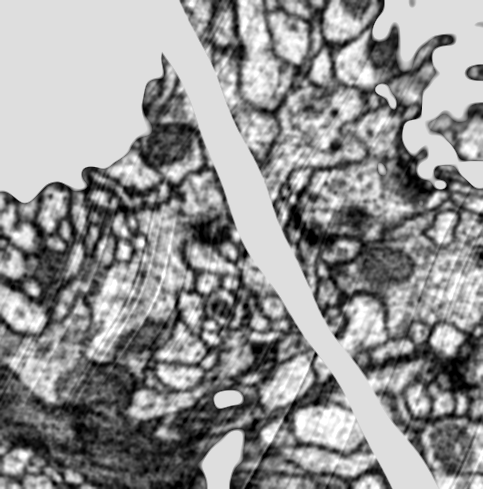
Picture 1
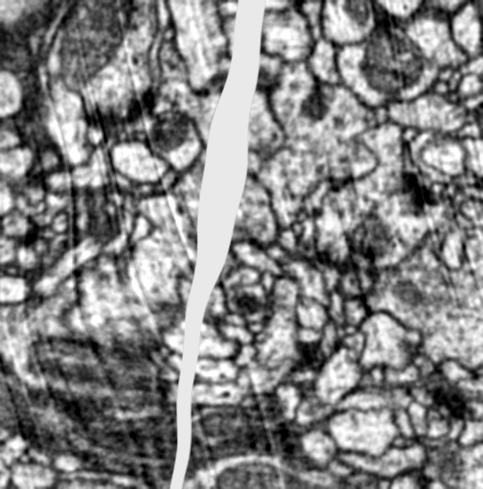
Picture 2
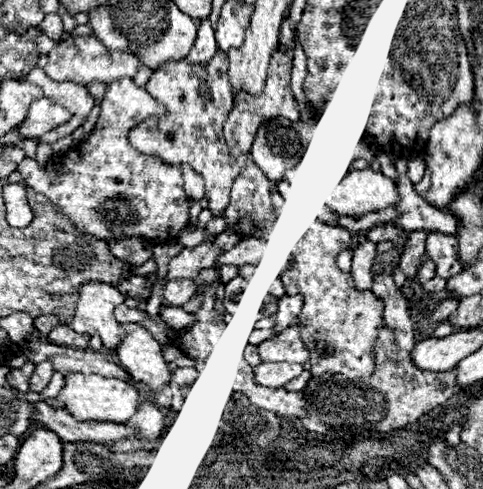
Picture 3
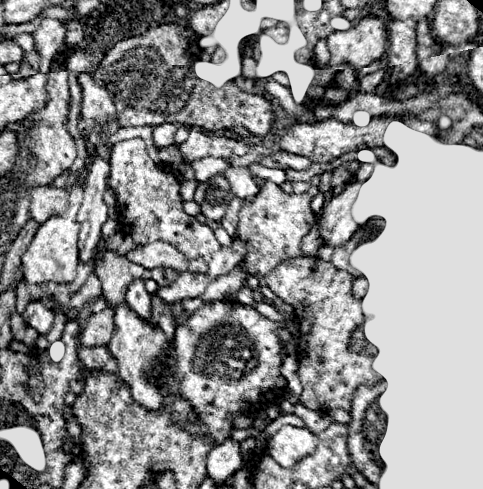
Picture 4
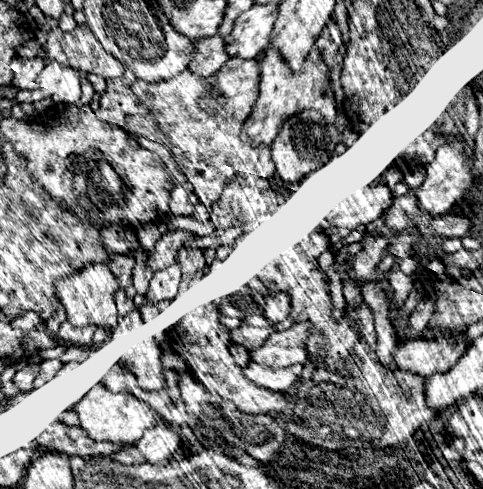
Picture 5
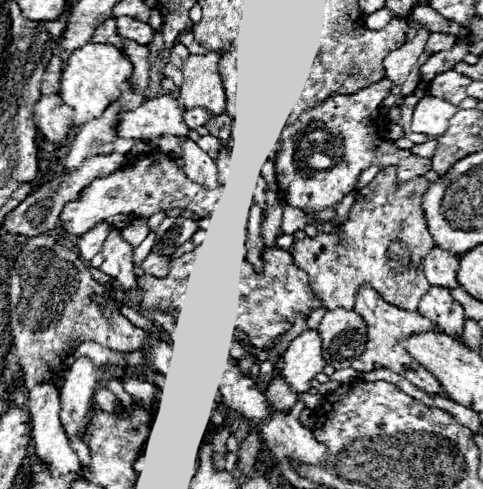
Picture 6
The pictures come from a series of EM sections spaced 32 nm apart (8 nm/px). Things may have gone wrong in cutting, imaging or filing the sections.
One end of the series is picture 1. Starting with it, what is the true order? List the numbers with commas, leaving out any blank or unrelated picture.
1, 3, 2, 5, 6, 4

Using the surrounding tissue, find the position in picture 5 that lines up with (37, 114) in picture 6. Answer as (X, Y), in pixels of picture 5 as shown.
(159, 462)

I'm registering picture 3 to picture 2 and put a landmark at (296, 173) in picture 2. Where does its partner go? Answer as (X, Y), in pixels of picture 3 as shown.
(211, 160)

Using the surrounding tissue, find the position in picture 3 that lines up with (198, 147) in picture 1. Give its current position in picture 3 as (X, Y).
(259, 137)

